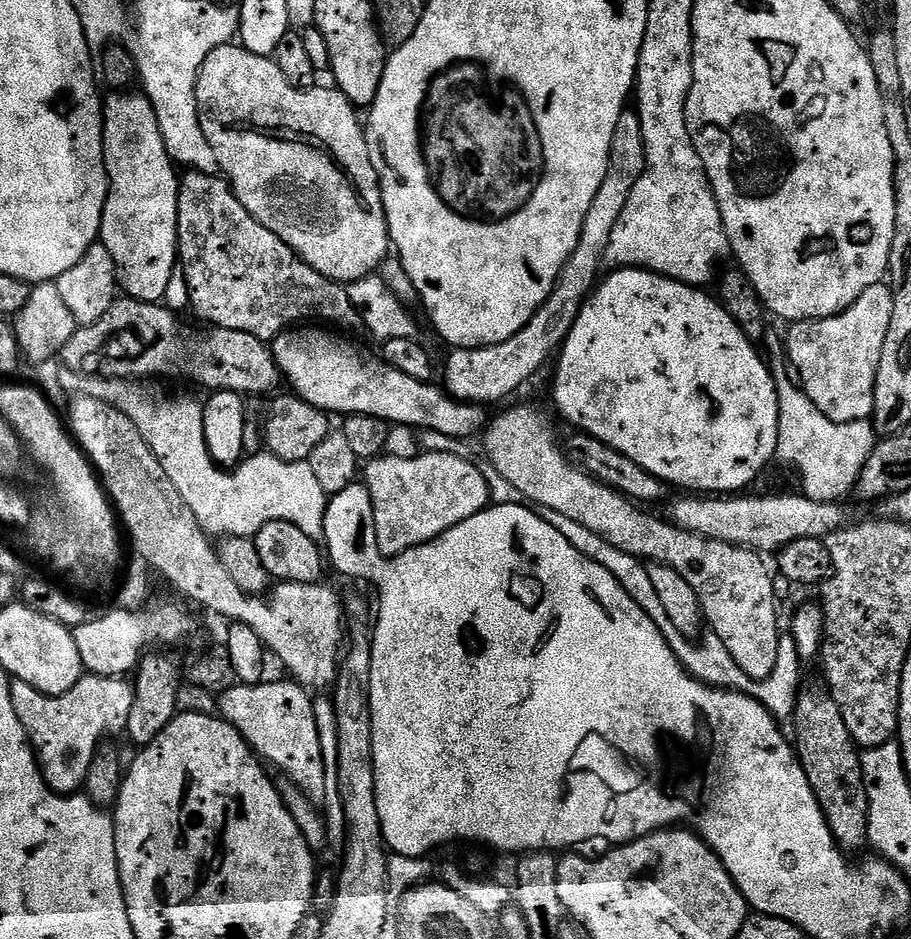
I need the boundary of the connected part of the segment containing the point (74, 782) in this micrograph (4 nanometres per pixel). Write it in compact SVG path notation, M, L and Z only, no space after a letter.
M85 674L73 688L66 690L66 694L61 696L47 696L34 690L30 682L17 679L8 684L10 702L14 702L14 714L18 714L18 722L22 722L26 730L28 741L32 744L32 750L40 764L40 773L44 775L44 781L52 791L61 794L79 793L84 786L86 770L90 770L90 762L94 762L97 752L105 743L104 735L116 736L119 732L121 735L127 729L130 722L130 706L134 706L136 690L129 681L128 684L126 681L128 680L119 676Z

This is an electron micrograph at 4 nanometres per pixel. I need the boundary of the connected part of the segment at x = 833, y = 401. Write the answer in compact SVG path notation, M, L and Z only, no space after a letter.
M881 282L862 290L858 299L837 316L802 320L789 327L792 329L788 332L787 363L794 369L810 402L814 402L826 418L836 422L854 422L871 417L874 382L892 307L892 291L887 283Z

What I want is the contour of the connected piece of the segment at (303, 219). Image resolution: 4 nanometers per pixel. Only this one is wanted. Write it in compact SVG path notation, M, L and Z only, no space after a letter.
M229 42L223 44L218 50L214 50L206 58L206 62L202 62L200 73L196 76L196 101L198 102L198 122L202 126L202 134L206 134L206 142L210 142L210 150L214 150L214 158L218 158L218 166L220 172L226 177L229 184L232 186L232 193L238 198L238 202L242 202L242 206L246 206L246 210L258 222L262 222L262 226L266 226L266 230L270 230L274 234L278 234L278 238L282 238L282 242L286 242L286 246L290 246L300 255L305 262L308 263L314 270L318 270L318 274L322 274L326 278L337 281L343 285L351 283L353 280L362 279L364 276L371 276L384 263L384 259L390 252L390 237L388 235L388 219L384 213L384 203L382 202L382 194L380 193L380 179L374 170L374 166L370 162L370 150L368 149L368 138L365 129L362 127L362 120L358 115L357 109L353 104L345 98L340 91L335 87L320 88L321 86L313 86L311 88L295 88L290 86L290 82L286 82L286 78L282 78L282 70L278 70L278 66L269 57L259 56L258 54L250 53L244 47L237 46L235 43Z

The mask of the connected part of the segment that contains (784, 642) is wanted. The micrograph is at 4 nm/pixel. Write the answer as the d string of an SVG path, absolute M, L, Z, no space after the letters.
M537 504L534 510L538 514L538 518L542 518L542 522L550 522L550 526L554 526L554 530L558 530L558 534L563 534L566 542L570 542L570 546L574 546L574 550L586 554L586 558L598 562L603 568L610 570L610 574L614 574L614 578L622 586L622 590L626 590L626 594L630 594L630 598L634 598L638 607L656 623L658 630L666 638L670 650L674 650L678 662L696 680L701 680L703 684L709 684L712 688L727 688L730 692L745 692L750 698L754 698L764 706L768 713L776 717L777 721L791 721L792 714L796 710L796 695L802 686L802 679L800 680L802 661L791 635L781 635L778 642L778 658L774 662L774 670L771 674L764 680L750 678L750 674L746 674L746 670L742 670L742 666L738 666L738 662L734 662L734 658L730 658L726 646L722 646L722 642L717 636L708 634L705 635L705 640L696 641L696 638L684 636L682 630L678 630L674 626L674 622L670 622L666 609L663 608L662 601L658 598L658 593L654 591L654 582L650 582L650 574L645 561L637 560L636 557L618 550L618 546L610 546L610 542L606 542L606 538L594 534L594 530L586 530L586 526L578 526L578 522L565 518L563 514L558 514L558 510L550 510L550 506Z

